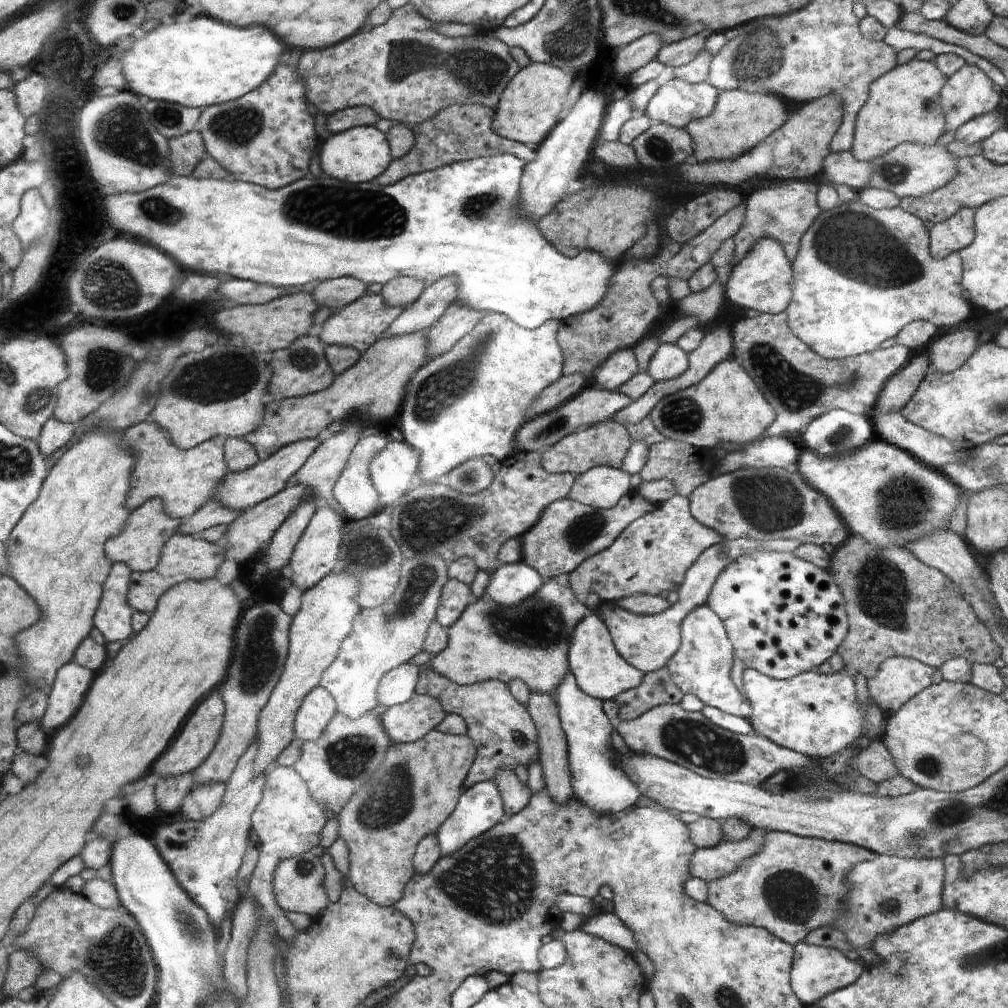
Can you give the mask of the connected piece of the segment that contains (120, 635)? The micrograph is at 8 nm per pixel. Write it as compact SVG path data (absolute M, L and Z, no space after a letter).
M126 562L115 563L105 586L105 595L98 611L96 627L108 642L124 642L134 634L136 608L130 604L134 570Z

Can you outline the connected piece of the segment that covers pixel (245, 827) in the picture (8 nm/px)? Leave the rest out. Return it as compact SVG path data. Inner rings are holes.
M260 736L253 740L252 746L242 755L241 763L227 784L228 792L224 798L222 808L212 816L204 817L198 822L178 822L170 824L160 830L160 834L151 834L158 850L171 866L180 884L186 888L188 894L210 912L212 924L222 928L228 918L234 918L240 909L241 889L240 868L242 856L248 846L248 832L250 832L250 818L257 804L260 804L266 786L266 775L269 771L258 772L256 762L258 756ZM170 842L172 842L172 856L170 856Z

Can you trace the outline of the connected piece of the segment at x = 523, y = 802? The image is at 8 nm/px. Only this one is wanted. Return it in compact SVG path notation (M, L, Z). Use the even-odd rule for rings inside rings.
M498 770L493 780L498 784L498 792L501 793L502 802L509 815L522 811L532 799L529 786L520 782L513 770Z

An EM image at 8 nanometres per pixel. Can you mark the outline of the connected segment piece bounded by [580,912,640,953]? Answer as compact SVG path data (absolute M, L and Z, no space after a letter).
M601 913L595 917L588 917L586 922L580 926L580 930L597 936L602 940L609 941L610 944L618 945L626 951L640 952L640 946L636 942L636 936L628 926L624 926L615 913Z

